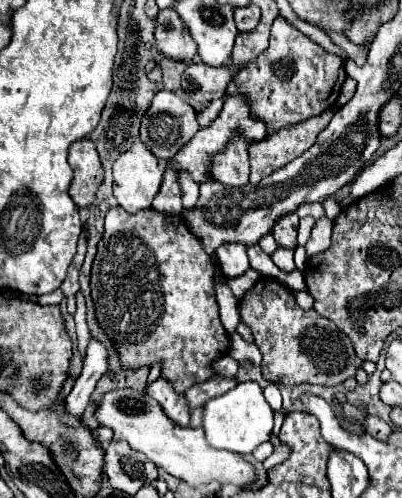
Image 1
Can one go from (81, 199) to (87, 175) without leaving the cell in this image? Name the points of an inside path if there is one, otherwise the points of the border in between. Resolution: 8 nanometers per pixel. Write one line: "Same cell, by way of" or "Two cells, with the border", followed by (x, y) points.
Same cell, by way of (91, 189)

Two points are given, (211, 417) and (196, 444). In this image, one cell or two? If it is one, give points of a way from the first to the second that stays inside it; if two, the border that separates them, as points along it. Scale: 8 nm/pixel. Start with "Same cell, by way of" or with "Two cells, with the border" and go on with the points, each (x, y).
Two cells, with the border (201, 427), (204, 429), (206, 440), (212, 448), (243, 455)

